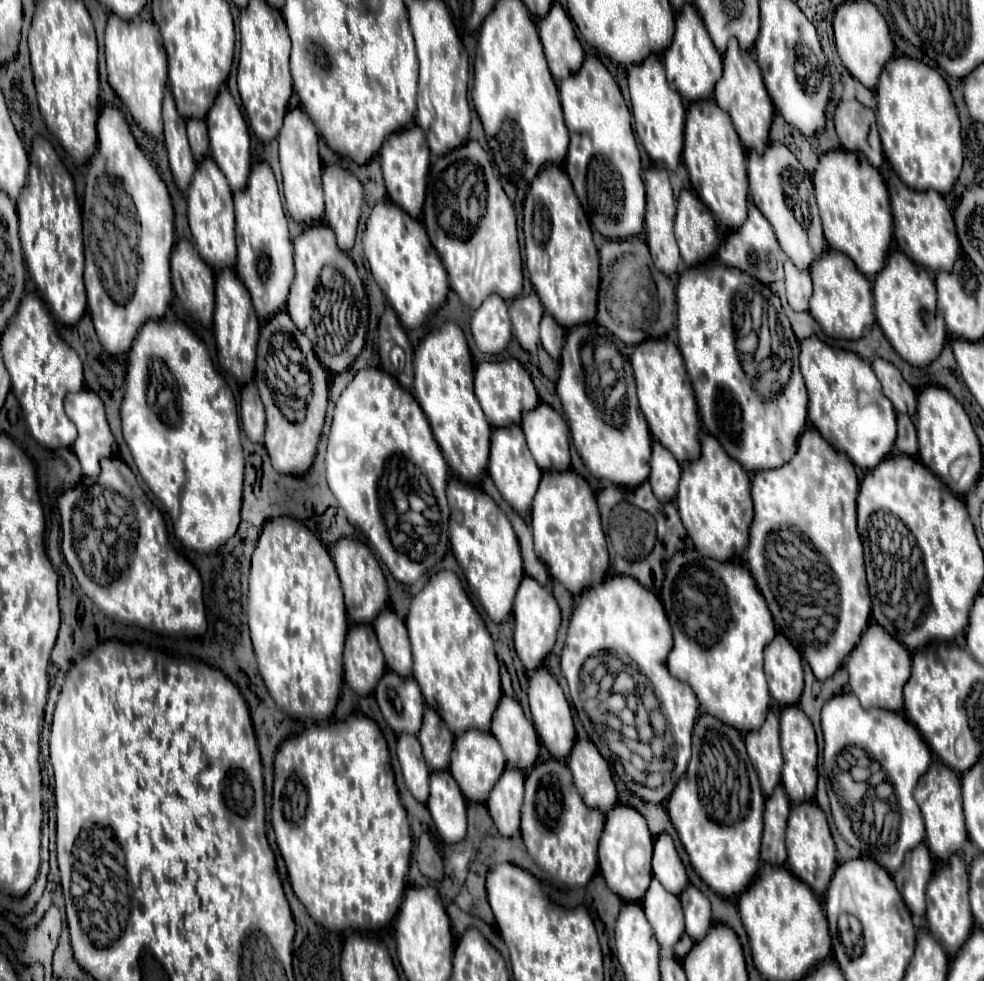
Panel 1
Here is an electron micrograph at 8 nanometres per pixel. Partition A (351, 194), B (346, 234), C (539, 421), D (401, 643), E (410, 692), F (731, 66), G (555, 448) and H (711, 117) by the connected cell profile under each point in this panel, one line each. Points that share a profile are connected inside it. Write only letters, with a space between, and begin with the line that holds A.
A B
C G
D
E
F
H

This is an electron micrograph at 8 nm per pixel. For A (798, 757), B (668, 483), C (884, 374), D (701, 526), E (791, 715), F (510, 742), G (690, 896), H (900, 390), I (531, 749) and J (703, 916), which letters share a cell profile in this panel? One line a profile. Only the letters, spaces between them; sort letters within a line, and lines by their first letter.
A E
B
C H
D
F I
G J

